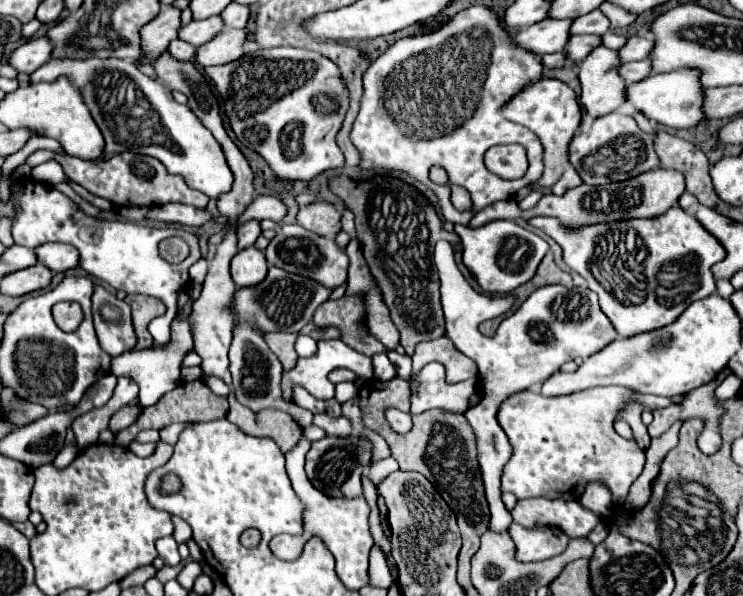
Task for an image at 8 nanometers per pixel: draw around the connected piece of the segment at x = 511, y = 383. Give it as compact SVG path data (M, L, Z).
M448 241L436 243L434 261L442 281L440 293L446 317L446 335L458 351L462 351L478 365L480 373L480 385L484 393L482 401L468 409L464 415L476 435L478 463L482 471L486 501L490 505L490 531L508 531L512 517L500 499L500 475L506 459L510 459L510 443L496 421L500 403L516 391L526 391L532 385L544 383L552 373L560 369L562 363L576 357L590 357L604 349L612 339L616 339L616 331L610 319L602 313L598 295L588 287L568 289L562 285L546 285L536 289L508 319L500 323L496 335L488 339L480 333L479 325L486 319L494 319L506 313L512 307L514 297L490 297L470 287L454 263L454 251Z

